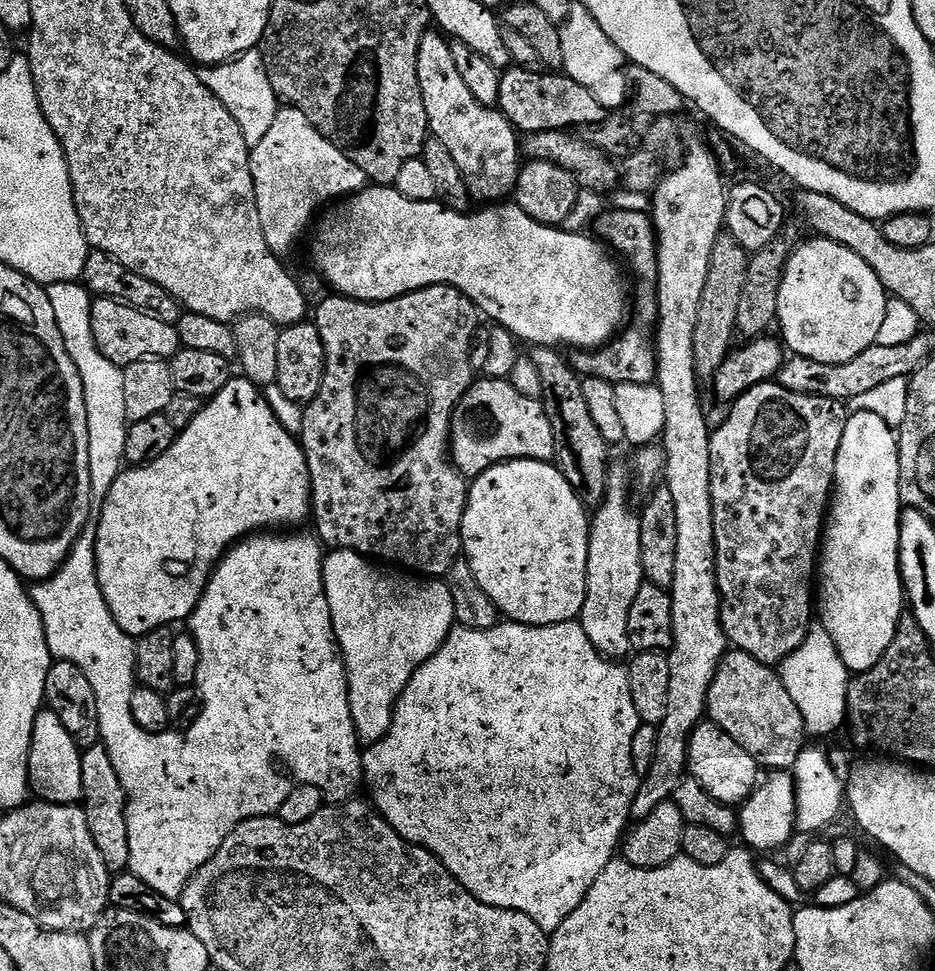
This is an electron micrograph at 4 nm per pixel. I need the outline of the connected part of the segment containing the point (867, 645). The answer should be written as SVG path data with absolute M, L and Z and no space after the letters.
M878 414L849 415L836 460L835 484L840 487L840 500L831 497L818 553L818 620L834 638L834 646L838 646L838 654L852 674L866 672L882 659L894 641L900 616L906 612L904 581L900 578L899 442L892 438L888 452L880 448L883 432L886 425Z

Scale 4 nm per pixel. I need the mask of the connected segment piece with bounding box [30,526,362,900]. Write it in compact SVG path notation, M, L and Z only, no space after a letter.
M89 526L76 539L72 552L64 559L64 564L49 580L39 581L31 589L30 595L38 614L42 614L42 622L46 630L46 640L50 646L50 654L56 660L74 662L82 674L86 674L90 686L94 686L94 698L98 698L98 718L100 719L100 738L110 754L110 762L114 762L114 770L118 770L118 778L128 795L128 829L130 830L130 862L131 875L142 878L150 890L162 894L171 900L179 900L184 888L192 880L192 875L200 871L200 867L226 842L229 834L242 822L259 816L270 816L279 813L282 802L294 790L303 784L318 786L332 804L342 804L353 799L360 788L360 751L362 745L356 736L354 718L350 714L350 698L348 697L348 671L344 668L344 657L340 655L340 645L336 643L330 606L326 602L326 586L324 585L325 549L315 535L280 536L284 534L253 534L228 549L223 560L216 566L216 571L208 580L204 597L198 602L195 612L190 617L191 635L196 641L198 653L196 676L196 692L203 702L200 717L184 732L147 732L134 722L134 714L130 714L130 698L132 691L138 686L136 678L136 640L128 636L114 622L114 614L110 614L110 606L106 606L106 598L102 598L102 590L98 586L96 573L96 529Z

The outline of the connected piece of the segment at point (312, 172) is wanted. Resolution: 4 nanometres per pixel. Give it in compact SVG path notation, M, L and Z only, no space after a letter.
M281 107L270 130L266 133L266 138L258 143L256 148L251 149L252 161L250 170L254 178L254 194L258 202L258 218L262 218L262 234L266 234L266 246L272 252L285 254L304 236L304 231L317 219L318 213L333 200L339 202L349 196L355 196L357 192L369 187L368 175L334 142L327 140L319 130L302 114L302 110L297 108Z

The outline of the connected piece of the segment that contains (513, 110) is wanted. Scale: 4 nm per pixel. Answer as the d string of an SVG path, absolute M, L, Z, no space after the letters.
M515 66L509 67L501 75L498 86L498 110L515 126L517 133L520 134L580 130L576 128L588 130L593 126L603 125L608 120L607 116L610 116L609 109L604 108L602 102L598 102L598 98L594 98L594 94L590 94L590 90L586 90L586 86L578 86L578 82L574 82L574 78L557 74L552 70L531 73L530 70Z

